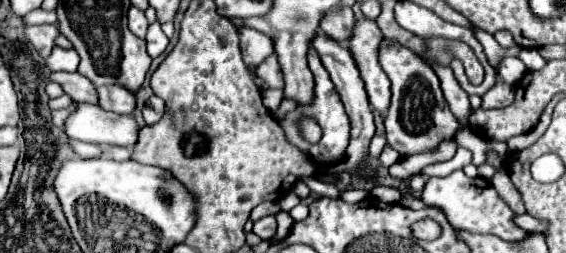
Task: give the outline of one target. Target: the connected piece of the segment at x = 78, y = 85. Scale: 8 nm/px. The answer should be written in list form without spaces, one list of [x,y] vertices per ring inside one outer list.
[[[52,73],[50,79],[56,81],[56,83],[60,83],[62,89],[70,95],[72,101],[98,105],[96,87],[86,77],[82,77],[80,73]]]

